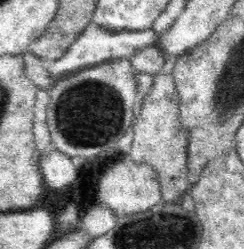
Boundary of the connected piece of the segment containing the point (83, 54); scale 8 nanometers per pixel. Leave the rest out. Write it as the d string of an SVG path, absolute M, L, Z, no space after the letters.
M90 22L84 31L76 38L76 41L65 51L60 59L53 60L48 63L47 70L51 77L61 79L68 77L86 67L98 65L98 63L106 63L112 59L129 58L137 51L142 51L148 45L155 45L159 40L158 35L152 28L146 31L110 31L98 26L96 22Z

